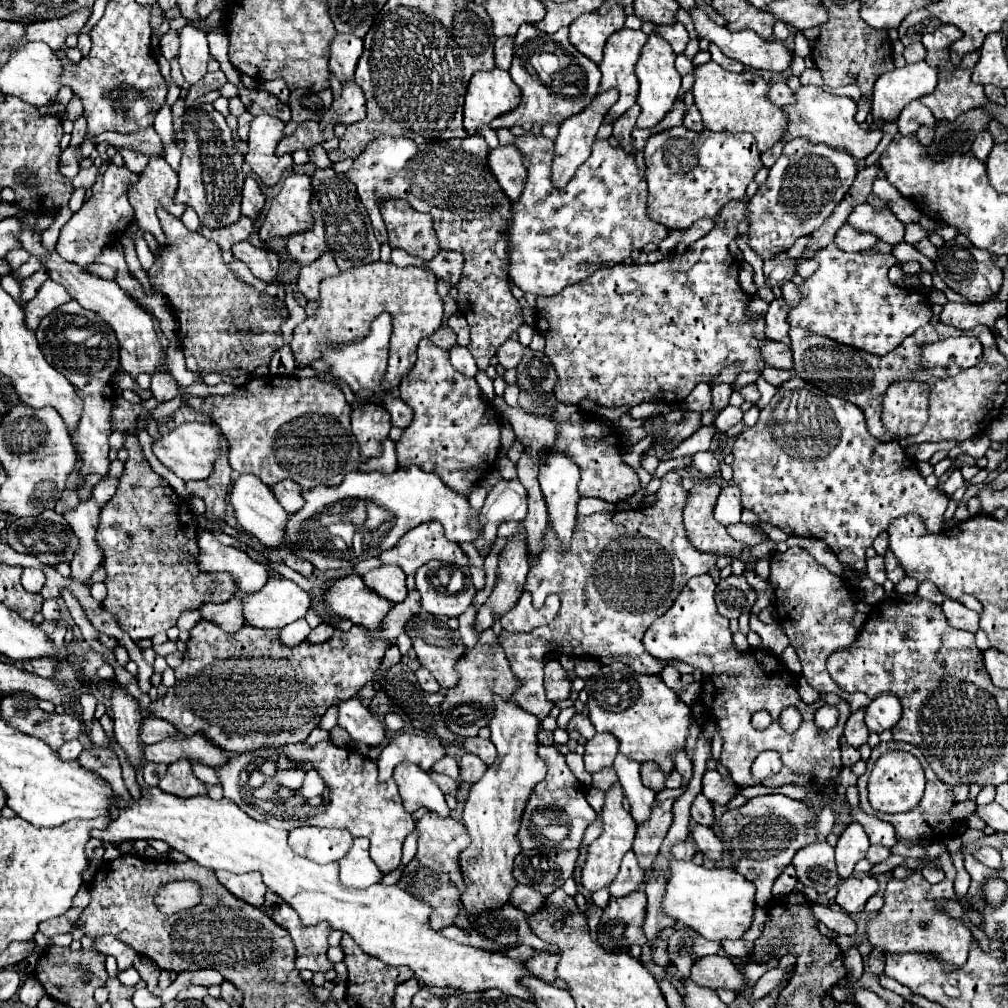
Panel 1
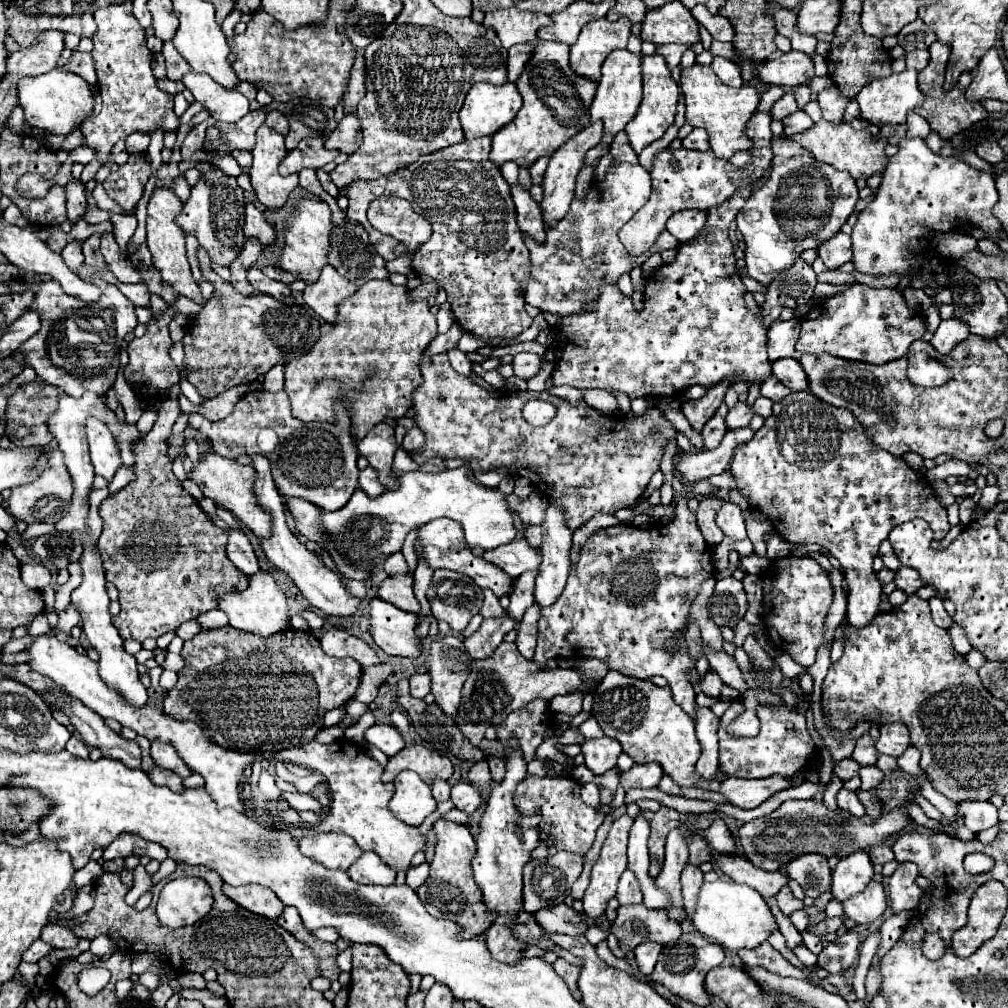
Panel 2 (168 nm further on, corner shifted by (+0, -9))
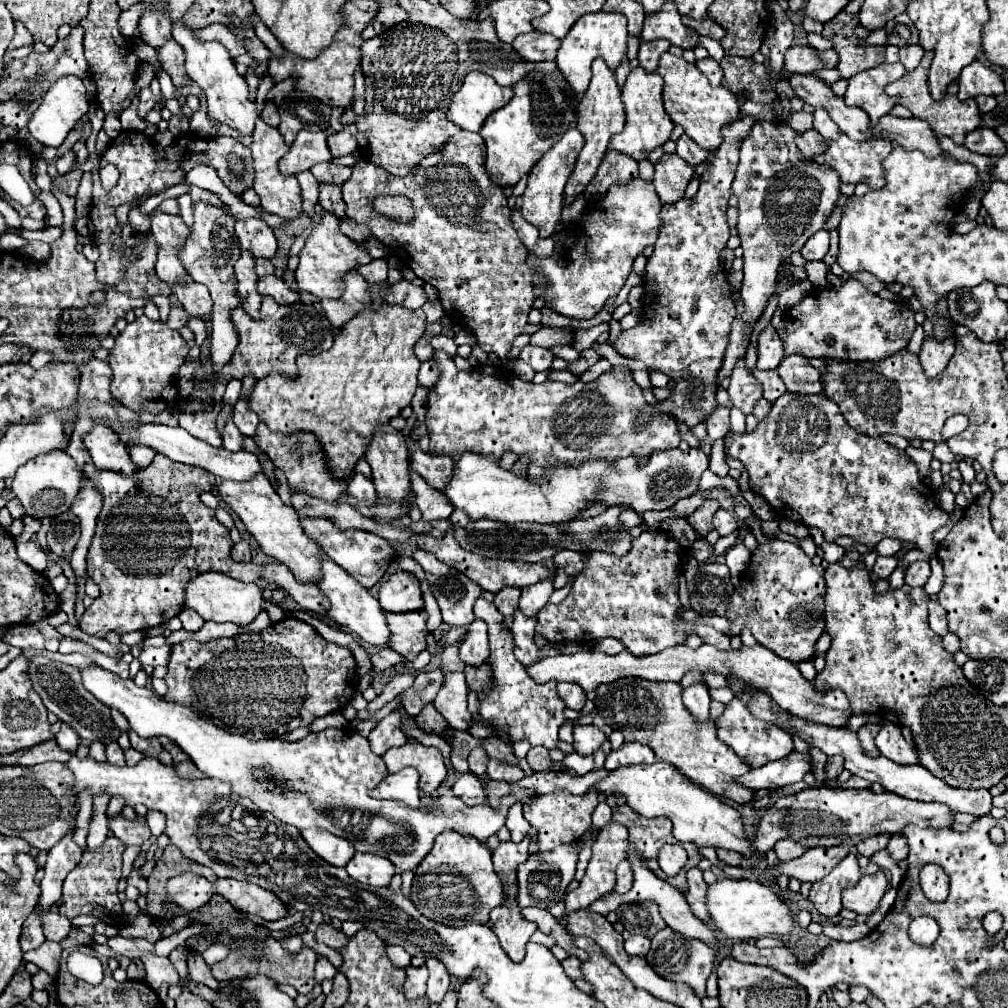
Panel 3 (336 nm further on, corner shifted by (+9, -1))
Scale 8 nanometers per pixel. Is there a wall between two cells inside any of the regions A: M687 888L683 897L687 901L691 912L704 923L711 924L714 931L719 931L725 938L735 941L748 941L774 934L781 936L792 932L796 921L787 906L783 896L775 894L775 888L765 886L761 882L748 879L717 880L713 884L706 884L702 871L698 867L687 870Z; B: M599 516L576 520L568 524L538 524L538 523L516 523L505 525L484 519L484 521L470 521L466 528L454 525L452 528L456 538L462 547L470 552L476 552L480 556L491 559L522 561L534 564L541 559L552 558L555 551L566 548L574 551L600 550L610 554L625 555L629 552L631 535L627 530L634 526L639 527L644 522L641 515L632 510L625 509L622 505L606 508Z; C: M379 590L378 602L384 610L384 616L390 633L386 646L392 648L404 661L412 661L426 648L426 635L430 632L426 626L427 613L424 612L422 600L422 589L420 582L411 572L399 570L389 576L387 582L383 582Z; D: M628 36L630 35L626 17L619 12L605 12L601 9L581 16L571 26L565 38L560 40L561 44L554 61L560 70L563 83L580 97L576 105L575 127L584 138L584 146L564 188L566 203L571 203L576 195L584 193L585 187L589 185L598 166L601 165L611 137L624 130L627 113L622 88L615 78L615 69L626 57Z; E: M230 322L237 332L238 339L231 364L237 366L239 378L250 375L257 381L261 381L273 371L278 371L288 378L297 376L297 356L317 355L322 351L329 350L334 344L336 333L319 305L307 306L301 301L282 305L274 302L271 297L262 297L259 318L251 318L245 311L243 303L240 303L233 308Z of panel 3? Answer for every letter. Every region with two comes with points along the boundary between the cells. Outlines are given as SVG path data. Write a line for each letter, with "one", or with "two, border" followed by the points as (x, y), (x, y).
A: two, border (708, 884), (705, 891), (705, 906), (709, 922)
B: two, border (626, 509), (618, 516), (618, 521), (627, 529)
C: two, border (421, 609), (397, 612), (384, 611)
D: two, border (614, 69), (600, 56), (597, 57), (591, 63), (589, 83), (584, 92), (579, 96)
E: one

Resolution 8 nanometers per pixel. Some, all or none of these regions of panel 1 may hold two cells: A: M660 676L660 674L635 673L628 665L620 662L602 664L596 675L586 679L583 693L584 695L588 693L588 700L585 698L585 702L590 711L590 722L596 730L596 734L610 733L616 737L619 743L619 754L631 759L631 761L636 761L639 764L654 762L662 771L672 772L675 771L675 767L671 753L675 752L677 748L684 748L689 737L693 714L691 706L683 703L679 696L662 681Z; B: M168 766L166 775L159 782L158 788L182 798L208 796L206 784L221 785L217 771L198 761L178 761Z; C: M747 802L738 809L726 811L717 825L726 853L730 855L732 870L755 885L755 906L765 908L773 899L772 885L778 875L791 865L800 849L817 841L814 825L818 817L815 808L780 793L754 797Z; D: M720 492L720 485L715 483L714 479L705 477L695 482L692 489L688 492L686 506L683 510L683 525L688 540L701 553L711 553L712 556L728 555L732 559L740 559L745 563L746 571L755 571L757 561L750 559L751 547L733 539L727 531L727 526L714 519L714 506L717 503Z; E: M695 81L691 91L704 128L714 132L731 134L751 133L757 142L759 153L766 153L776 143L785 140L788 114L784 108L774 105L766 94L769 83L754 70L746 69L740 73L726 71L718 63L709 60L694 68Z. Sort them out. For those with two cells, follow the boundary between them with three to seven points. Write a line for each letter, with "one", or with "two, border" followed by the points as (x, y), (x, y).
A: one
B: two, border (190, 762), (191, 770), (203, 782), (207, 783)
C: one
D: one
E: one

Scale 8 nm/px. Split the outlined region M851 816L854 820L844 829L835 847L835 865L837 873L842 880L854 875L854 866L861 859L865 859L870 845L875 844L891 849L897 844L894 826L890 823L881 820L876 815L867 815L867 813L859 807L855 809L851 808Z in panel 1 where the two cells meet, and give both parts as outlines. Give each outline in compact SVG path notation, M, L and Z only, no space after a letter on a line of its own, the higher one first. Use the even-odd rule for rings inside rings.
M859 807L851 808L851 816L854 819L853 821L858 821L858 823L865 826L871 845L875 844L891 849L897 844L894 826L890 823L881 820L876 815L867 815Z
M852 821L844 829L837 843L835 865L840 879L844 880L854 875L854 866L861 859L865 859L871 844L865 826L858 821Z

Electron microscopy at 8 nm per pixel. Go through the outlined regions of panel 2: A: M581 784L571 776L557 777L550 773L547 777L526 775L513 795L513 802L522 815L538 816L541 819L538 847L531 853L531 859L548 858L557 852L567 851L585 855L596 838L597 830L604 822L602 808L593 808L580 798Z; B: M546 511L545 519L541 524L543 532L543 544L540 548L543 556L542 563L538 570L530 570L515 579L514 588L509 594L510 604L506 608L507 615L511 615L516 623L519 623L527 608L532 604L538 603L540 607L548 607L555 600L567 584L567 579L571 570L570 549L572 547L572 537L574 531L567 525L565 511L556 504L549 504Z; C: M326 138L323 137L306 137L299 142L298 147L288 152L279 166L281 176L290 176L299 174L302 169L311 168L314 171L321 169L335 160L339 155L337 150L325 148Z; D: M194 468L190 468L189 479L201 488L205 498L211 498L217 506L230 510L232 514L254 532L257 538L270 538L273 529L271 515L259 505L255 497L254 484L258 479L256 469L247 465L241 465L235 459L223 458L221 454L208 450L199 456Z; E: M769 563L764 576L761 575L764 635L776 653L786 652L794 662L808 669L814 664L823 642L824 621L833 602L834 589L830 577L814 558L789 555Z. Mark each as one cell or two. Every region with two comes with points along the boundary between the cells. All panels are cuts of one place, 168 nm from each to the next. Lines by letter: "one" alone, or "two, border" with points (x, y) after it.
A: one
B: two, border (538, 570), (535, 575), (533, 589), (535, 602)
C: one
D: one
E: one

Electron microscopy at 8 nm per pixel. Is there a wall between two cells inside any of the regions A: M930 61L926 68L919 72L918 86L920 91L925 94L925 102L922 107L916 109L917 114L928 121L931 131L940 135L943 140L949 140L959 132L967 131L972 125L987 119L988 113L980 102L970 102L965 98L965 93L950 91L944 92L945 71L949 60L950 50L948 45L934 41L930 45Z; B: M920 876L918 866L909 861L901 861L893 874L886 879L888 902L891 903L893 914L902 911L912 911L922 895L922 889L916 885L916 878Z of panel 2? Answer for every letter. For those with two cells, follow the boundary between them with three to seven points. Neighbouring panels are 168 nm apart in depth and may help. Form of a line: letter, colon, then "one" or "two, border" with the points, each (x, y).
A: one
B: one

